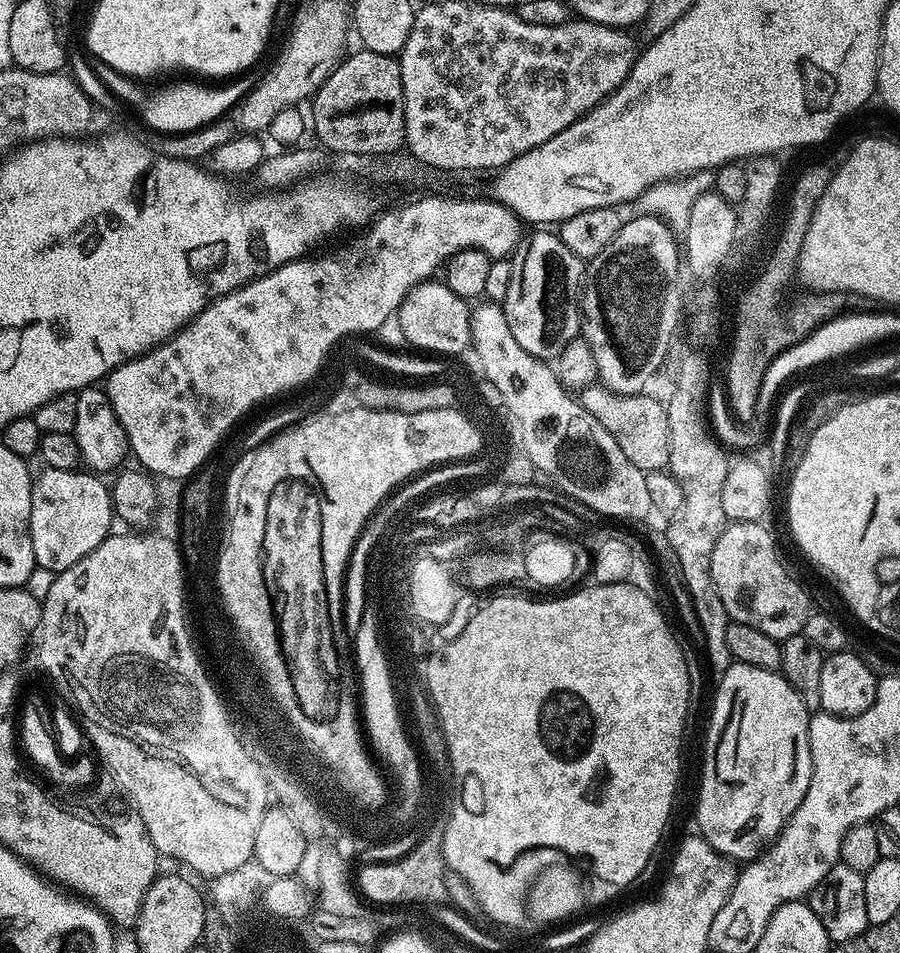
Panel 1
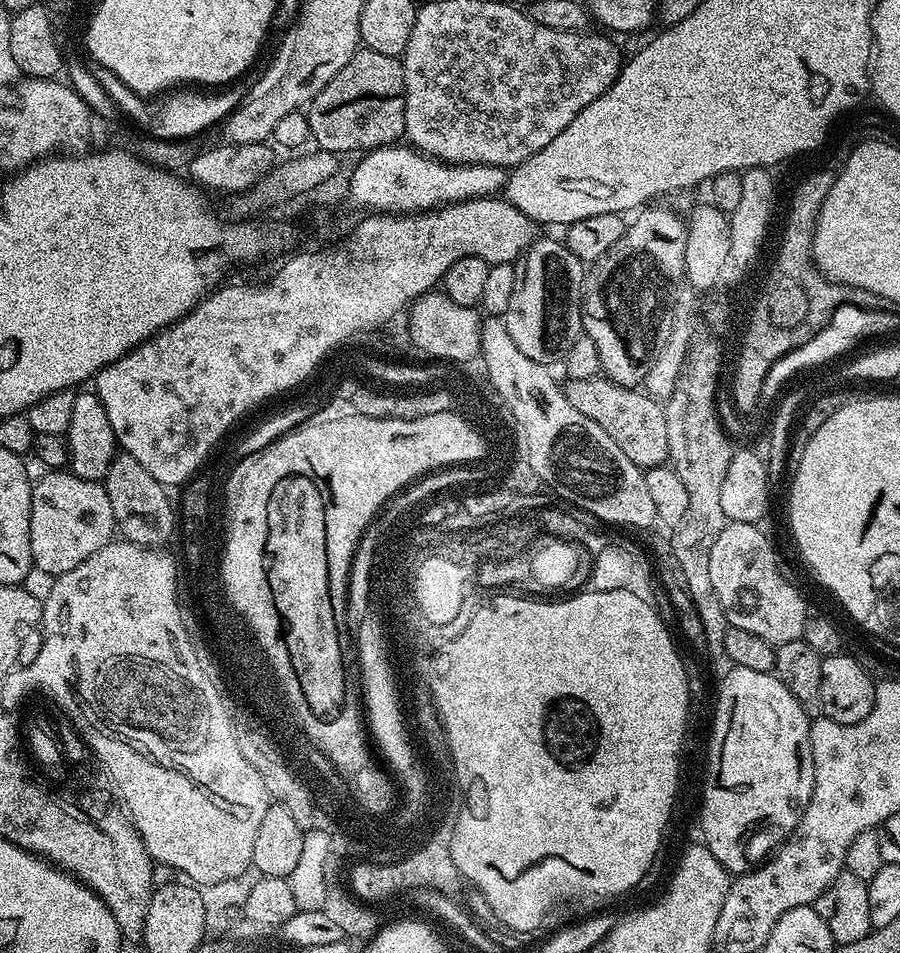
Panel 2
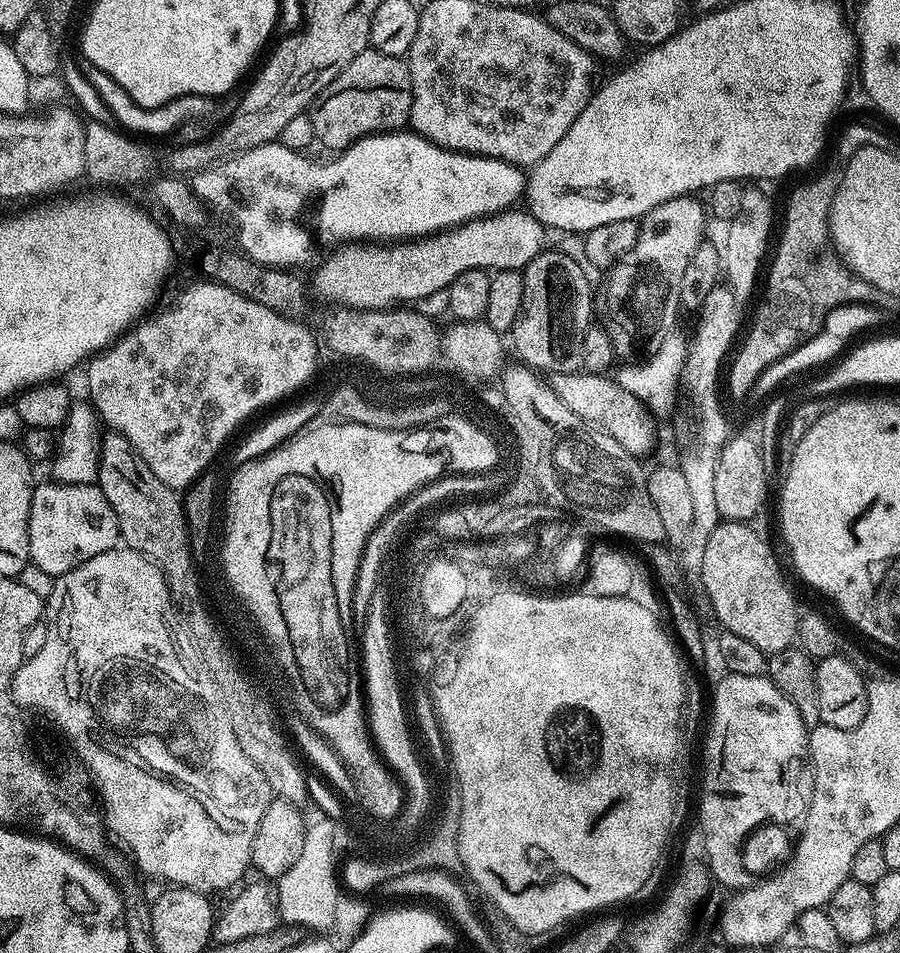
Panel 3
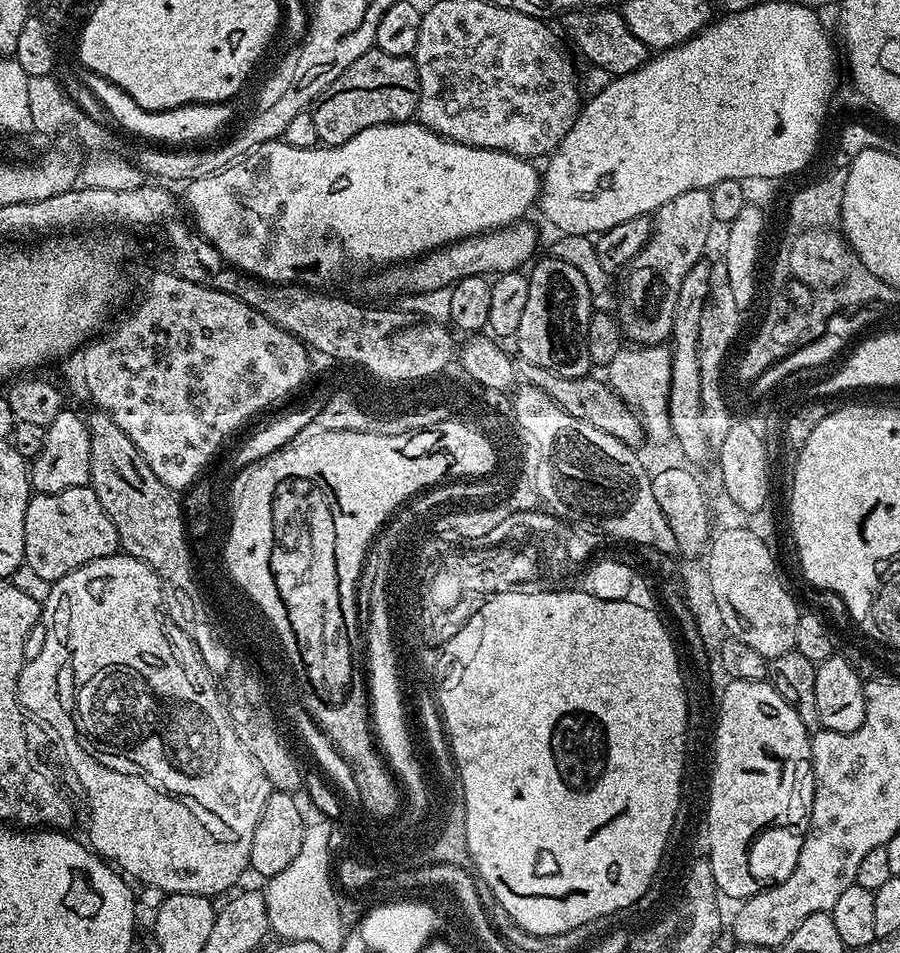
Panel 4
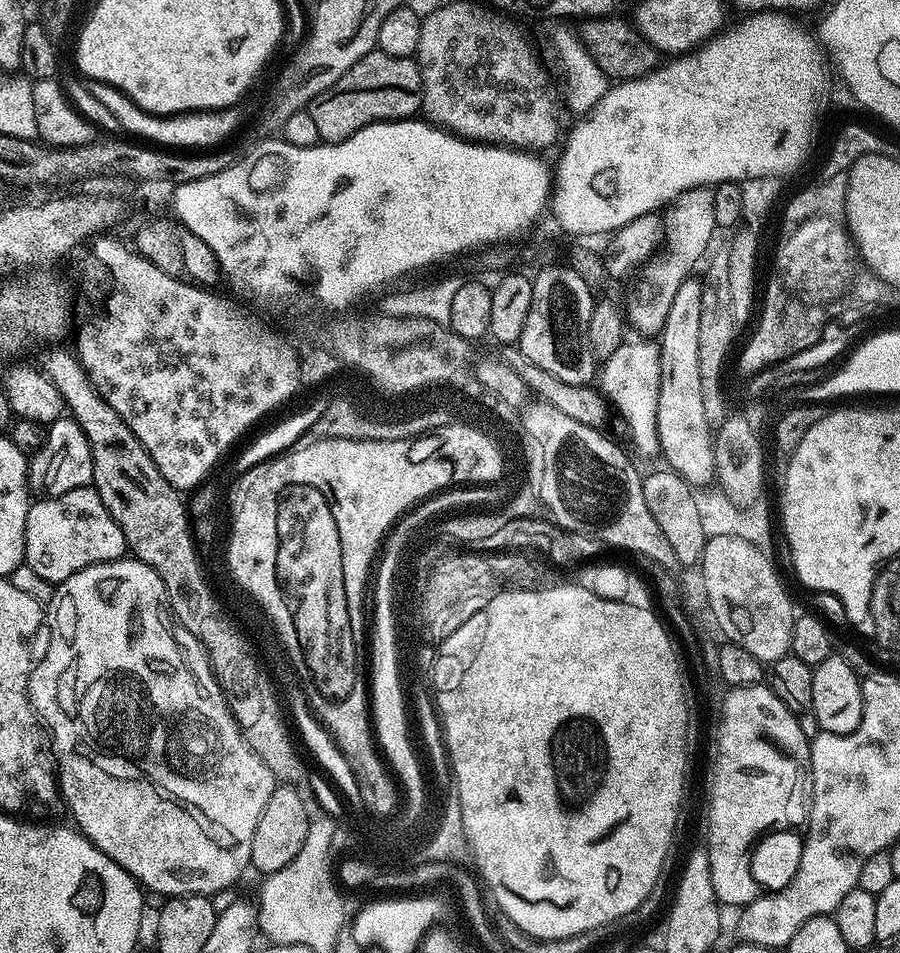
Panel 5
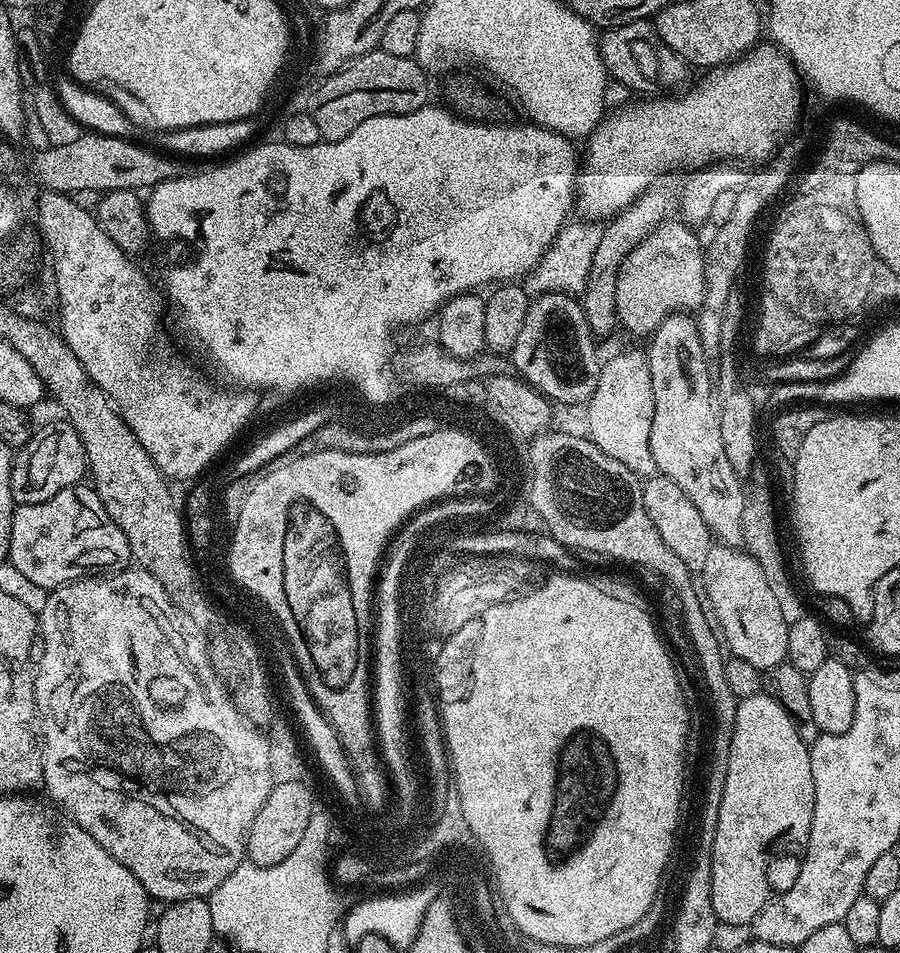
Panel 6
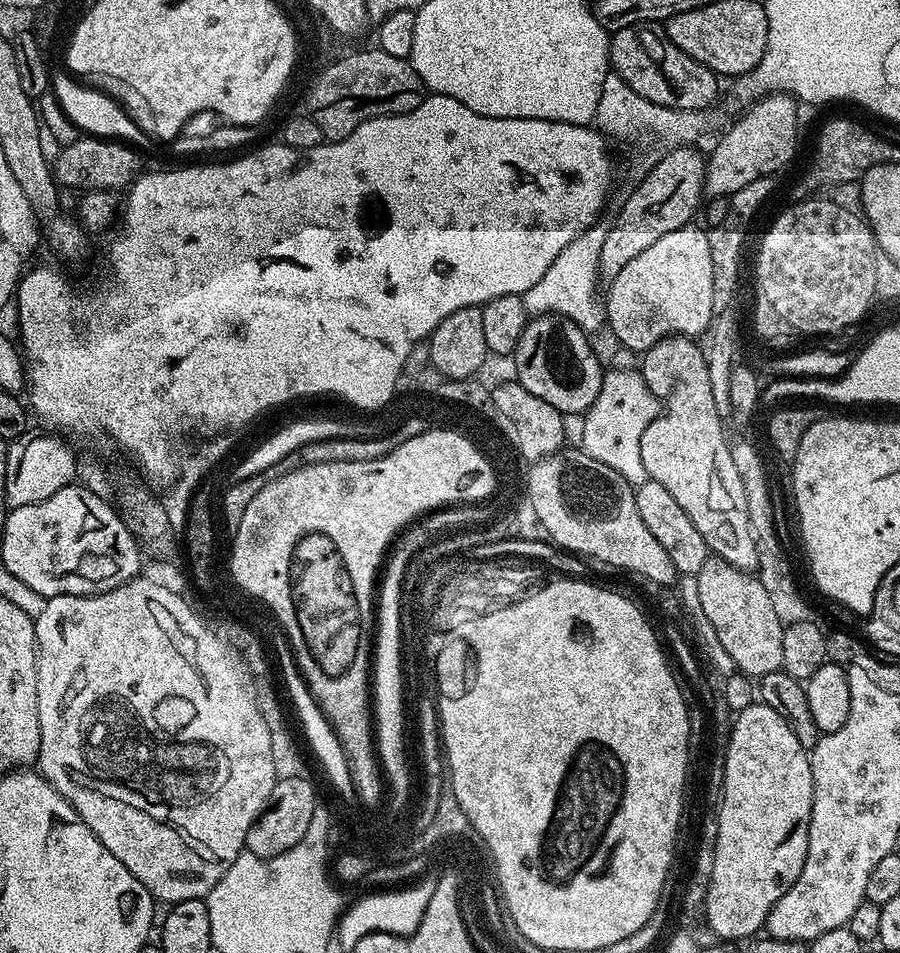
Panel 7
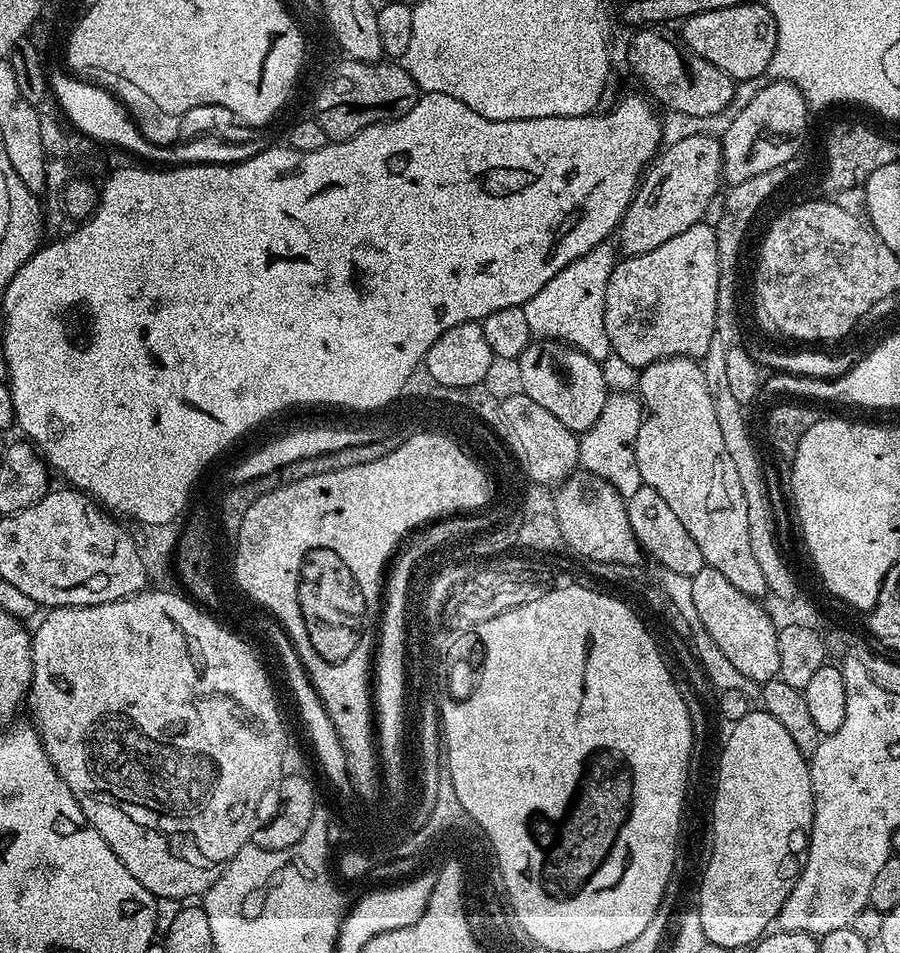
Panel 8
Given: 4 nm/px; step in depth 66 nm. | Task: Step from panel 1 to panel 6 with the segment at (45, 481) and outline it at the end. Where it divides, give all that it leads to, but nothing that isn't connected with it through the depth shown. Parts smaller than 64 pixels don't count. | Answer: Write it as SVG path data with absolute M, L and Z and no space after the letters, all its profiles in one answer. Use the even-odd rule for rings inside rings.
M87 483L58 490L58 494L46 498L46 502L15 505L8 561L37 586L51 590L81 579L89 570L99 569L96 568L99 564L104 570L123 570L129 567L131 560L132 551L126 542L126 534L118 530L114 518L106 514L96 489Z

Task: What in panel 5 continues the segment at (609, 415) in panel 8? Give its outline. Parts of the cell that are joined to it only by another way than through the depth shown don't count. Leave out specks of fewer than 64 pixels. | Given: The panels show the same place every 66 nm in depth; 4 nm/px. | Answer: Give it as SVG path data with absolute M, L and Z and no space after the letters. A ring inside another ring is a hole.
M652 338L629 339L620 344L610 358L603 361L598 372L598 388L609 405L616 407L618 415L628 427L628 436L636 447L635 455L661 455L656 415L658 414L658 390L660 389L660 346Z

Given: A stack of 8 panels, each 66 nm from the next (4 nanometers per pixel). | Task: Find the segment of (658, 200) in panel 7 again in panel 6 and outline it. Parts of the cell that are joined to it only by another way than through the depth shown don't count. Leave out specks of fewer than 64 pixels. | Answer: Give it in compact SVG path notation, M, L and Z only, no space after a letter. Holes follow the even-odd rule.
M661 178L651 184L647 190L628 208L623 208L604 224L602 240L598 243L597 252L590 263L588 277L582 293L582 303L586 322L590 326L593 337L608 336L612 331L617 331L616 319L616 283L618 270L622 262L645 238L660 224L673 219L680 210L681 185L675 184L669 178Z

